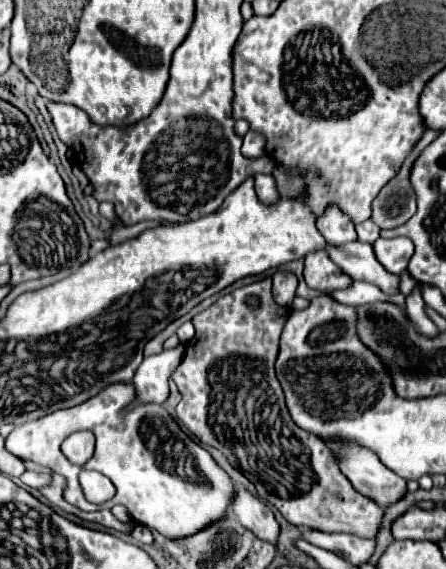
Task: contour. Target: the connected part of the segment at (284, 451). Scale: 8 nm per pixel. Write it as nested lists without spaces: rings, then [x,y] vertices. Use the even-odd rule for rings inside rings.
[[[270,277],[234,289],[232,293],[212,303],[208,309],[200,311],[192,319],[196,335],[186,341],[182,363],[172,375],[182,395],[182,401],[176,407],[176,415],[204,445],[222,451],[228,463],[254,483],[258,497],[274,505],[286,521],[324,533],[352,533],[358,537],[376,539],[382,525],[384,509],[352,489],[350,481],[344,477],[338,463],[334,461],[334,453],[330,451],[330,447],[324,445],[314,433],[302,431],[292,421],[286,409],[284,393],[274,373],[274,361],[278,355],[278,339],[288,315],[290,309],[278,305],[272,297]],[[248,295],[260,297],[258,309],[246,307],[244,299]]]

